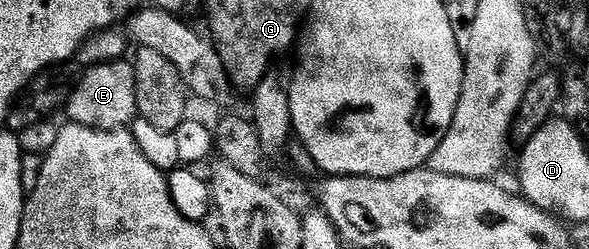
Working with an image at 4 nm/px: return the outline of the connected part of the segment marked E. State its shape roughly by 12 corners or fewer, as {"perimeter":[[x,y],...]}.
{"perimeter":[[131,61],[87,67],[69,123],[123,130],[137,121]]}

